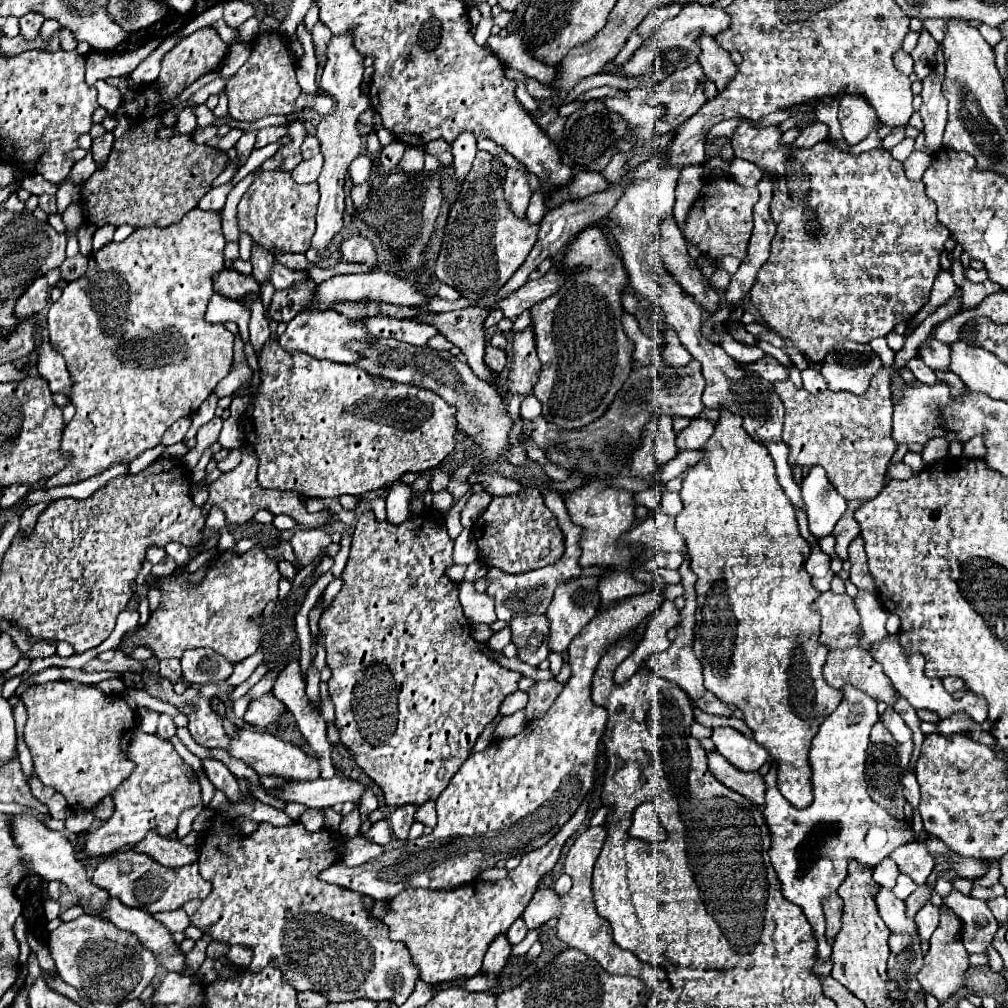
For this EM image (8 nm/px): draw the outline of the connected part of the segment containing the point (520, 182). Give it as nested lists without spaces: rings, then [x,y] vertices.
[[[509,169],[507,177],[505,177],[505,201],[509,203],[513,215],[517,215],[519,219],[525,217],[529,199],[531,199],[531,187],[529,187],[523,171]]]

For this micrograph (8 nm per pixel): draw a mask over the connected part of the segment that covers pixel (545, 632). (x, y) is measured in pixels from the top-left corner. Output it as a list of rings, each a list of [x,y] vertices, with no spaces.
[[[545,615],[519,617],[509,623],[513,643],[519,647],[519,659],[539,665],[549,655],[549,619]]]

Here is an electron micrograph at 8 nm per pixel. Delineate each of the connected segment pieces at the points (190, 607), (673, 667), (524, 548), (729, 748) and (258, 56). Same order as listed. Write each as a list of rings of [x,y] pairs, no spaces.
[[[253,547],[243,555],[233,551],[221,553],[197,585],[189,585],[189,579],[182,575],[163,579],[159,607],[151,613],[147,625],[135,631],[131,641],[153,649],[157,659],[179,659],[185,649],[209,647],[231,659],[231,663],[239,663],[259,649],[263,627],[259,627],[257,617],[269,601],[277,599],[279,577],[277,561],[267,557],[261,547]]]
[[[685,555],[685,563],[683,563],[681,569],[677,569],[677,571],[679,571],[679,575],[681,575],[681,585],[683,585],[683,589],[685,589],[685,593],[683,593],[683,597],[685,597],[685,607],[679,611],[681,621],[679,621],[679,625],[675,627],[675,629],[677,629],[677,639],[671,643],[671,647],[669,647],[667,651],[651,655],[643,665],[649,667],[651,671],[655,671],[657,675],[661,675],[663,679],[679,685],[679,687],[689,695],[691,703],[693,703],[695,707],[699,707],[701,711],[711,713],[711,715],[721,715],[721,717],[733,717],[733,711],[731,711],[725,703],[721,703],[721,699],[717,699],[713,693],[709,693],[709,691],[703,687],[703,667],[701,667],[699,659],[697,659],[695,653],[693,653],[693,629],[695,629],[695,589],[693,589],[693,583],[695,583],[695,575],[693,575],[693,571],[691,571],[691,567],[689,567],[687,555]]]
[[[527,487],[511,497],[493,497],[471,531],[479,547],[479,559],[487,567],[497,567],[507,573],[539,569],[559,561],[563,555],[565,537],[555,515],[545,507],[543,495],[535,487]]]
[[[733,727],[713,729],[711,739],[717,751],[741,771],[757,771],[769,759],[769,753],[759,743],[747,739]]]
[[[261,33],[253,45],[247,63],[229,79],[227,87],[229,115],[235,121],[257,121],[267,115],[289,115],[293,113],[293,101],[301,93],[295,77],[295,61],[287,39],[279,33]]]

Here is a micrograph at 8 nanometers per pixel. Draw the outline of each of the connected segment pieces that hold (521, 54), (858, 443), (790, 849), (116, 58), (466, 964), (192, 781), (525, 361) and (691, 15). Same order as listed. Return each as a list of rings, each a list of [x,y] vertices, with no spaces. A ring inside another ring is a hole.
[[[510,33],[506,37],[499,35],[491,35],[487,39],[487,47],[501,59],[501,63],[505,67],[517,69],[521,73],[525,73],[527,77],[537,79],[539,83],[551,85],[557,79],[559,67],[549,67],[549,65],[541,65],[535,59],[529,59],[531,55],[523,49],[523,41],[521,35]]]
[[[879,369],[879,373],[873,377],[873,383],[865,395],[849,395],[847,391],[823,391],[819,395],[811,395],[805,389],[795,389],[791,381],[783,381],[775,385],[775,391],[779,393],[783,405],[787,423],[783,427],[783,441],[789,445],[789,463],[799,465],[805,473],[813,465],[821,465],[827,471],[827,477],[831,485],[837,489],[841,497],[847,501],[851,499],[869,499],[881,493],[883,477],[889,459],[897,451],[897,443],[891,439],[891,415],[893,415],[893,401],[889,391],[889,375],[891,369]]]
[[[843,687],[841,705],[825,719],[813,737],[809,749],[813,803],[805,809],[789,807],[789,801],[777,791],[777,769],[771,767],[765,775],[767,793],[763,815],[771,831],[771,863],[781,879],[783,895],[799,905],[813,925],[821,961],[831,961],[831,945],[825,939],[823,899],[837,891],[847,877],[847,861],[857,859],[863,865],[875,867],[901,843],[913,841],[913,831],[907,821],[893,819],[877,807],[869,797],[865,783],[865,751],[869,747],[869,731],[879,721],[877,703],[855,687]]]
[[[156,38],[155,41],[149,41],[147,45],[125,53],[125,55],[103,55],[103,53],[93,53],[87,59],[87,73],[85,81],[93,85],[97,79],[107,79],[107,77],[121,77],[131,73],[147,55],[153,52],[163,41]]]
[[[591,793],[581,803],[573,819],[569,819],[569,823],[565,823],[565,827],[549,843],[527,853],[505,879],[495,883],[475,881],[453,891],[403,891],[391,901],[391,911],[385,915],[383,923],[389,927],[391,939],[407,945],[413,965],[419,969],[421,981],[439,983],[459,977],[473,977],[479,973],[489,943],[499,933],[505,933],[523,913],[539,887],[539,879],[555,867],[561,847],[581,827],[583,819],[587,817],[589,799]],[[445,893],[453,893],[453,897]]]
[[[141,729],[133,739],[137,745],[131,749],[131,759],[137,763],[131,777],[113,793],[115,813],[97,829],[87,833],[69,833],[67,839],[73,847],[81,847],[83,859],[111,855],[125,845],[141,841],[149,829],[157,829],[159,835],[169,835],[177,827],[177,817],[185,807],[197,805],[201,799],[201,787],[193,769],[177,755],[171,743],[161,741],[157,735],[147,735]]]
[[[529,325],[523,331],[509,331],[509,339],[513,343],[513,371],[509,373],[507,387],[511,393],[527,395],[531,393],[533,383],[537,383],[537,373],[541,371],[533,327]]]
[[[689,3],[687,7],[681,9],[679,15],[675,15],[673,19],[669,19],[667,23],[663,23],[661,27],[657,27],[653,41],[649,47],[645,49],[637,49],[635,55],[629,59],[629,63],[625,63],[623,67],[609,67],[609,73],[617,73],[617,75],[625,75],[625,77],[637,77],[637,75],[653,75],[655,71],[679,71],[687,65],[691,65],[693,61],[699,59],[701,47],[697,45],[697,39],[701,35],[709,35],[709,37],[717,37],[721,31],[725,31],[731,23],[731,17],[725,9],[715,7],[715,5],[703,5],[703,3]]]

